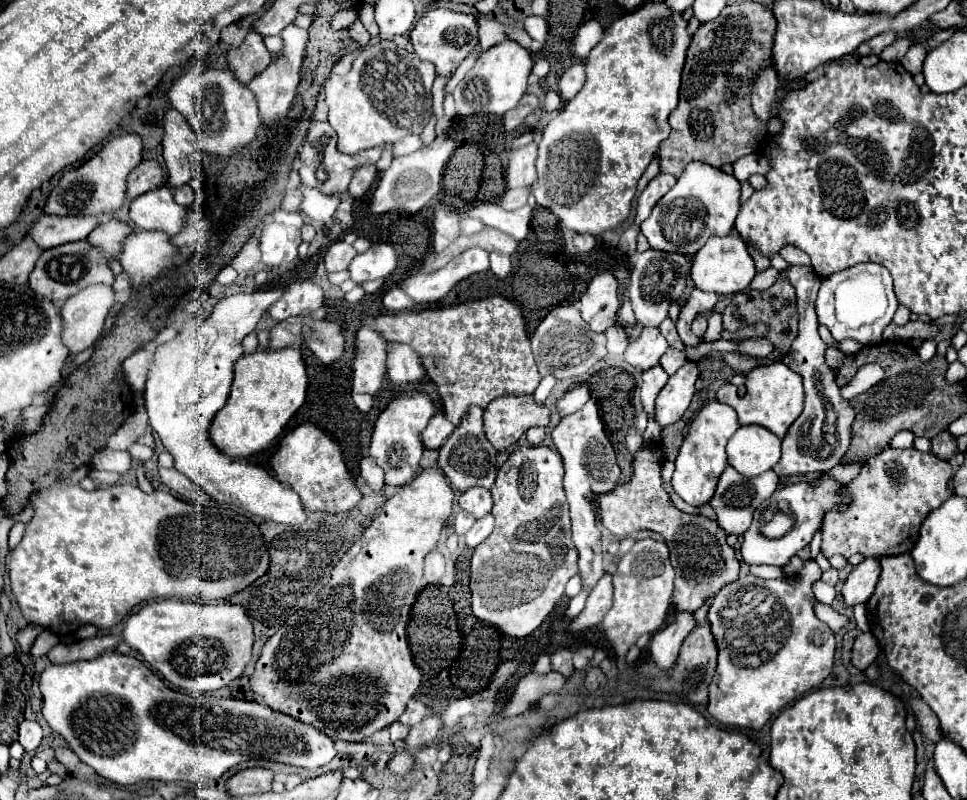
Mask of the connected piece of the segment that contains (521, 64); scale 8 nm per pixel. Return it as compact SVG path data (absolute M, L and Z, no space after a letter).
M503 40L501 44L485 50L475 66L465 74L465 78L455 88L455 108L459 116L469 114L495 114L503 116L513 110L523 94L527 92L527 80L533 68L533 58L527 48L513 40Z

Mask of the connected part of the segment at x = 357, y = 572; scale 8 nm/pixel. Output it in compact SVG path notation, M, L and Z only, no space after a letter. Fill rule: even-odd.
M439 466L423 468L383 504L383 512L373 518L363 536L335 564L331 580L315 596L313 606L297 610L287 624L265 642L251 676L251 688L263 698L263 704L319 728L333 740L347 742L361 742L373 732L393 724L405 712L407 702L421 684L421 670L411 658L405 634L409 608L421 588L423 558L437 546L451 508L451 482Z

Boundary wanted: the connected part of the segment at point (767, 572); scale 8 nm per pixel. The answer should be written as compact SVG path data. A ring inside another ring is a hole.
M755 566L755 568L751 568L751 574L759 576L759 578L785 578L783 570L775 568L775 566Z

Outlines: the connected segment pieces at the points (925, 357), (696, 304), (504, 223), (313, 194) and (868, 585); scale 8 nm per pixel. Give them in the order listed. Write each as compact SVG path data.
M928 339L923 341L919 348L917 349L917 353L921 358L921 361L928 362L933 356L936 354L937 343L935 341L929 341L933 339Z
M697 288L685 298L676 323L677 332L679 332L681 340L685 342L685 346L695 348L695 346L699 346L703 342L701 338L697 338L691 332L691 324L689 323L692 323L697 314L711 312L713 306L715 306L715 302L717 302L717 294L715 292L703 292L703 290L697 290Z
M499 204L473 205L466 211L467 216L479 218L485 226L493 226L511 234L515 240L525 240L531 222L531 206L521 206L517 210L505 210Z
M301 186L301 190L303 190L303 204L301 204L303 214L307 214L311 220L317 220L317 222L325 222L333 218L341 202L341 196L327 196L307 186Z
M867 558L855 570L849 574L849 578L843 582L843 600L847 606L857 606L869 600L869 596L875 592L877 580L881 574L881 564L877 558Z

